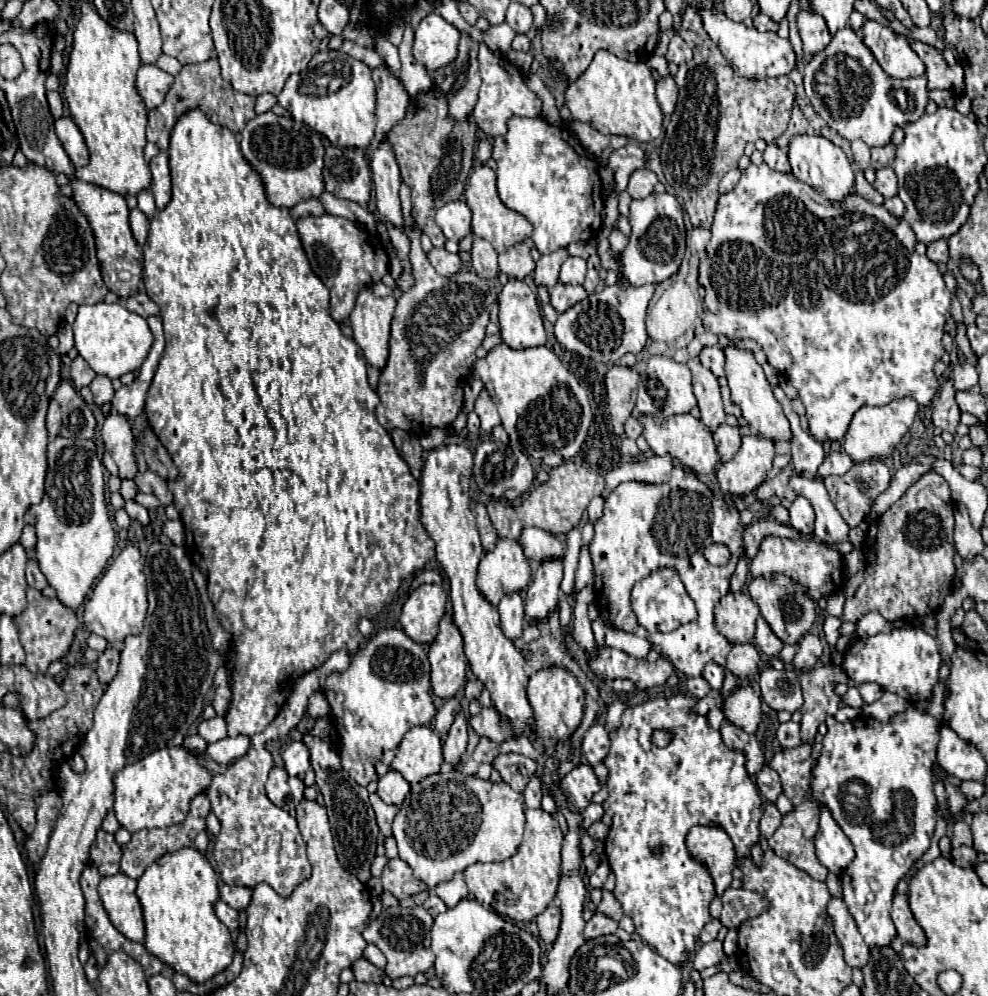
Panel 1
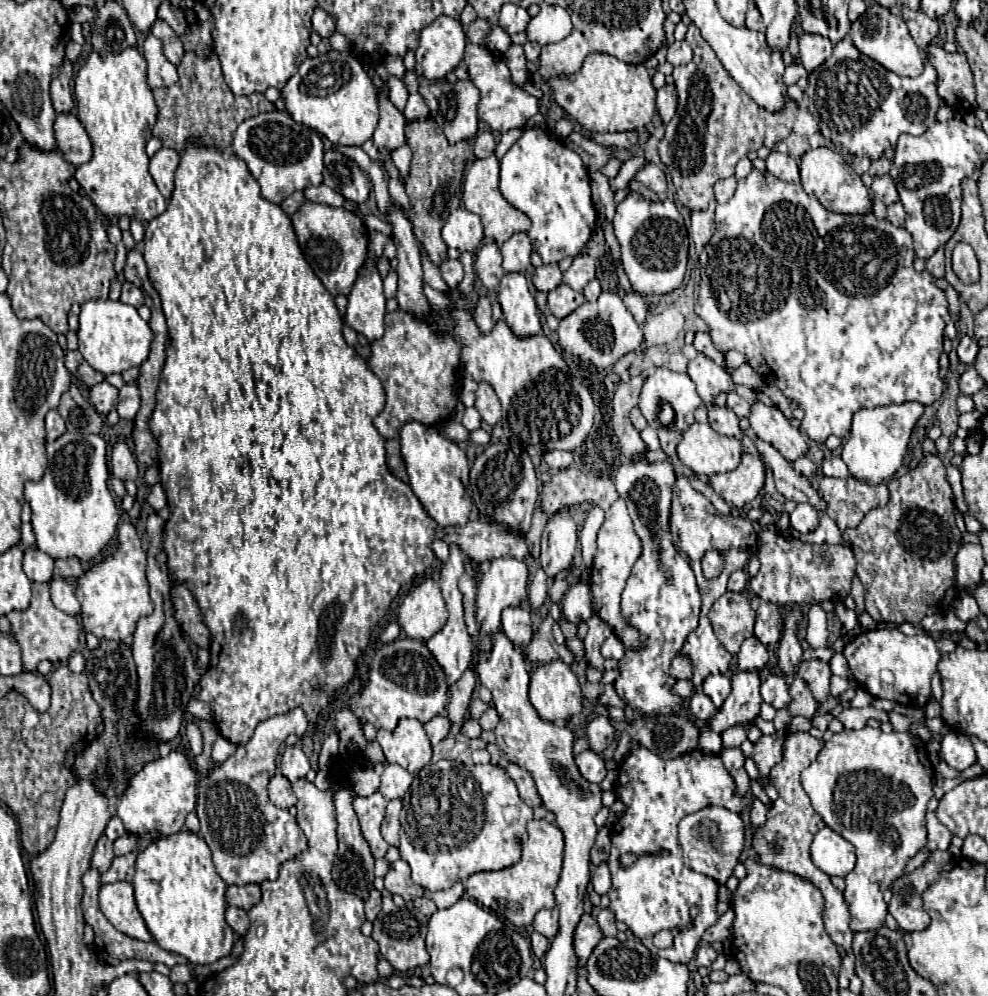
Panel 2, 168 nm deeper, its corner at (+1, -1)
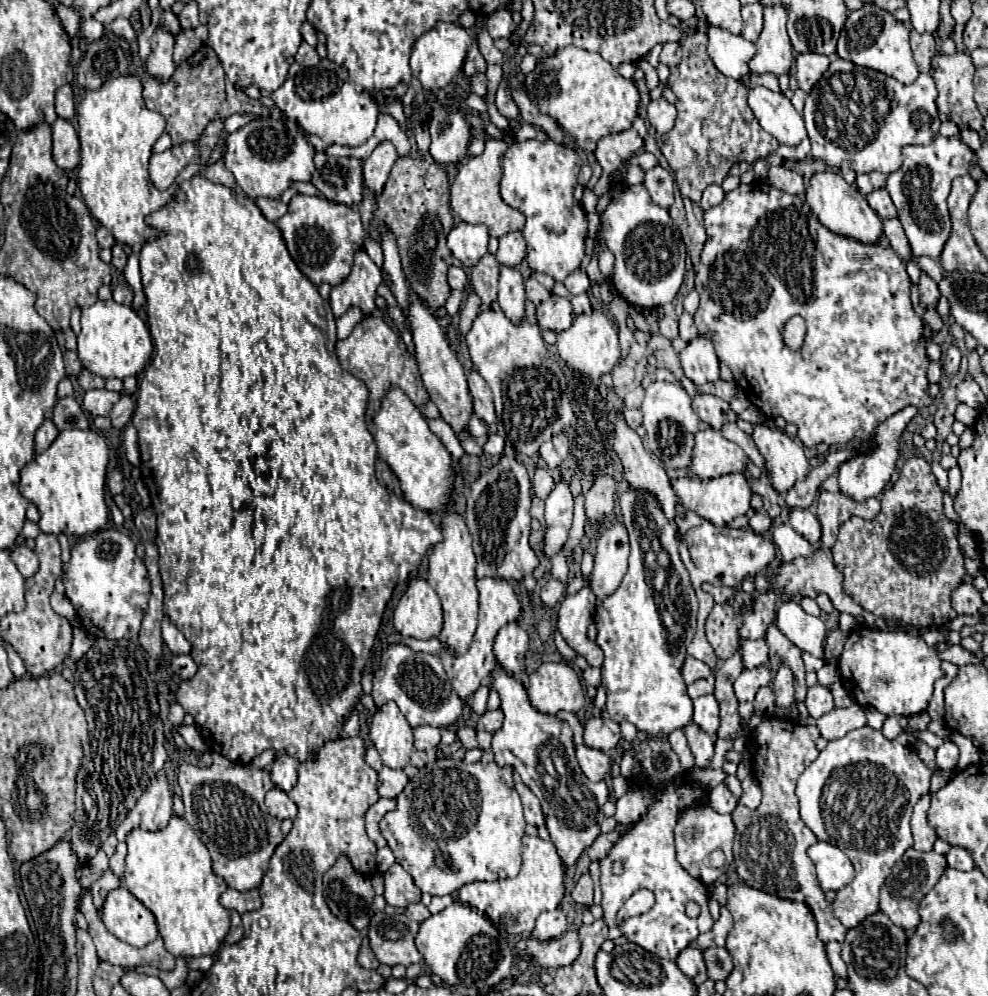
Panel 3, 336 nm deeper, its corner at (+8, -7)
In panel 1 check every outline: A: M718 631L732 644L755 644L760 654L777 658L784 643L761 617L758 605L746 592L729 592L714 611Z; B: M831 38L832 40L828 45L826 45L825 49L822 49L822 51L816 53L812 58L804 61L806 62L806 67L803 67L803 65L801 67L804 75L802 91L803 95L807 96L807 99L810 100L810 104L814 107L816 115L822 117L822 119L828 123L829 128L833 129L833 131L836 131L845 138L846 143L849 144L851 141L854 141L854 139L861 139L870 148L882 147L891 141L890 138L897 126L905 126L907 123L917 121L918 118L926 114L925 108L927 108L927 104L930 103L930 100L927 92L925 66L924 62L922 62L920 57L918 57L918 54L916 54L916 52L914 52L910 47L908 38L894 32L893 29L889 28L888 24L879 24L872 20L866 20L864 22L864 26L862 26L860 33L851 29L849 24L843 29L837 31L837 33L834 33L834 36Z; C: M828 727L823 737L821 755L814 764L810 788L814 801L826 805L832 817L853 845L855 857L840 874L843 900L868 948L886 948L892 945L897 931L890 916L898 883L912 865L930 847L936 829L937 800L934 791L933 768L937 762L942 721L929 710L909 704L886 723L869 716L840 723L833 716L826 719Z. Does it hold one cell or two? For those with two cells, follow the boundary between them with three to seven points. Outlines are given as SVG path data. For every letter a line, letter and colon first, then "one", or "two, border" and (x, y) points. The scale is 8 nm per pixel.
A: two, border (760, 615), (755, 623), (754, 642)
B: two, border (860, 33), (861, 41), (886, 73), (895, 78), (924, 76)
C: one

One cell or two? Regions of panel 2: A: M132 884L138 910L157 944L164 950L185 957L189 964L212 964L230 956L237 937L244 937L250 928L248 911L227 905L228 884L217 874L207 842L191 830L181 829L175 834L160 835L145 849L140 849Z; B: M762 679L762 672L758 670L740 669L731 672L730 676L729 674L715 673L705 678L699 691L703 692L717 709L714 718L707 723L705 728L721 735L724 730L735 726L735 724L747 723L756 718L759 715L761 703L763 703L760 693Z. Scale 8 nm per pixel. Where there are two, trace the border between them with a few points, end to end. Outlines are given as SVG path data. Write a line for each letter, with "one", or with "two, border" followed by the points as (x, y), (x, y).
A: two, border (228, 906), (224, 912), (225, 921), (237, 936)
B: two, border (730, 676), (730, 691), (717, 709)

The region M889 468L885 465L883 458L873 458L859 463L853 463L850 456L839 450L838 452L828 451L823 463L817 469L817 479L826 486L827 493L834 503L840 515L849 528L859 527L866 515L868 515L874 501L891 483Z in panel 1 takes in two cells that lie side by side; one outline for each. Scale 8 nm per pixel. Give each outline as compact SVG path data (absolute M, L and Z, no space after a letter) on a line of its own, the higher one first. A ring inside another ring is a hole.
M839 450L838 452L828 451L820 468L817 469L817 479L822 481L823 478L828 476L844 475L850 470L852 465L852 459L844 450Z
M873 458L859 463L853 463L850 470L844 475L828 476L822 482L826 486L827 493L834 503L840 515L849 528L859 527L866 515L868 515L874 501L891 483L889 468L885 465L883 458Z

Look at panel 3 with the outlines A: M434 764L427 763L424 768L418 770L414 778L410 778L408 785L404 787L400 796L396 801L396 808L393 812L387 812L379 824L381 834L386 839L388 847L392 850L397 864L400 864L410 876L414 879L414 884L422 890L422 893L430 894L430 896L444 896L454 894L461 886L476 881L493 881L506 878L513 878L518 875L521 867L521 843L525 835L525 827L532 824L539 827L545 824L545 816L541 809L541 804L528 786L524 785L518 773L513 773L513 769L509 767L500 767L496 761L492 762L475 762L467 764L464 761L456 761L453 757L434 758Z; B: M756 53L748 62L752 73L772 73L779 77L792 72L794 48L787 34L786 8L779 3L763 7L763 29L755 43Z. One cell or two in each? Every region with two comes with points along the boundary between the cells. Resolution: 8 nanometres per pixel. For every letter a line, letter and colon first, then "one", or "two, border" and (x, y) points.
A: two, border (513, 773), (514, 788), (519, 796), (522, 805), (522, 815), (527, 823)
B: one

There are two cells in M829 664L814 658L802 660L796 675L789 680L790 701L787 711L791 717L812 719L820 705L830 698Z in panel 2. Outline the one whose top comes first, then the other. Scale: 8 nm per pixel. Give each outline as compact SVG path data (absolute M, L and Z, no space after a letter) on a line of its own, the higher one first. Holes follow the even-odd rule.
M814 658L810 660L802 660L797 669L796 675L803 678L813 694L813 698L817 700L819 705L830 698L829 679L832 672L829 664Z
M794 675L789 680L789 694L790 701L786 708L791 717L803 716L807 719L812 719L816 716L820 705L813 698L809 685L803 678Z

